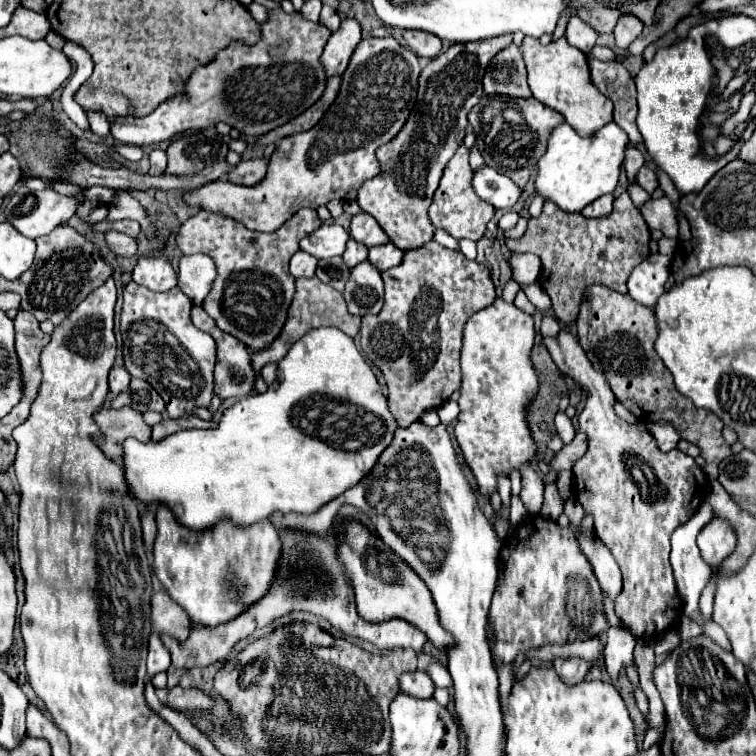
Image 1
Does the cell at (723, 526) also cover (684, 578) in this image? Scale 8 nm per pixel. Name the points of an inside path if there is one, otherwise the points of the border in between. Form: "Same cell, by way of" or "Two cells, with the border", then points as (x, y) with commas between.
Two cells, with the border (714, 516), (701, 529), (696, 540), (703, 561), (709, 567), (712, 567), (714, 572)

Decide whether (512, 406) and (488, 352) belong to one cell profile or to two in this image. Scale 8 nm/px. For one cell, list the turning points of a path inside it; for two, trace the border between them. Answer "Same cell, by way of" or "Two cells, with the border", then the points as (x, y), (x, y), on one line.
Same cell, by way of (517, 387)

